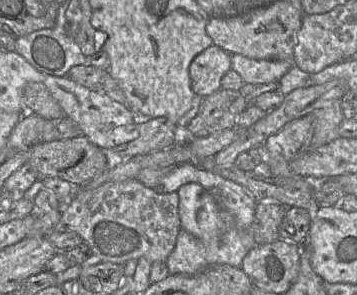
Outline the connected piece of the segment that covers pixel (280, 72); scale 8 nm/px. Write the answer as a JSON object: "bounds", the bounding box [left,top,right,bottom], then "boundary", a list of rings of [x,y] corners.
{"bounds":[231,54,292,84],"boundary":[[[231,54],[231,70],[236,71],[245,83],[250,84],[279,82],[292,66],[292,62],[285,60],[258,60]]]}

